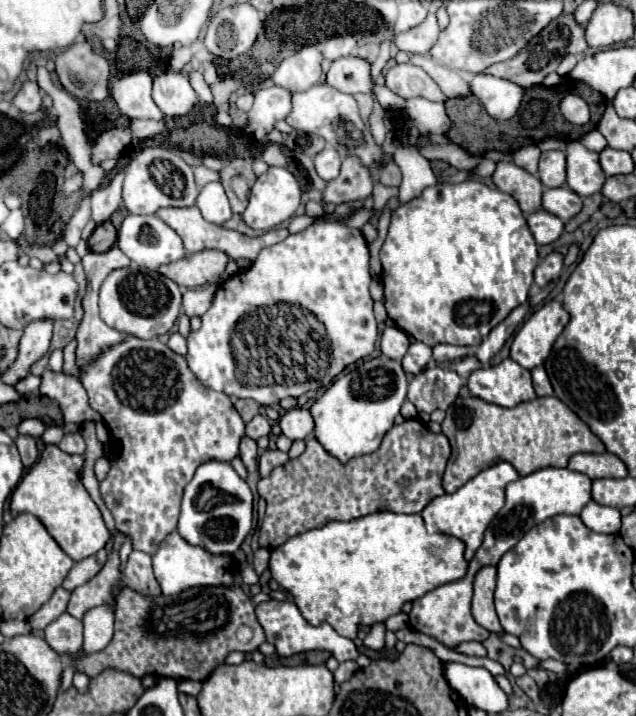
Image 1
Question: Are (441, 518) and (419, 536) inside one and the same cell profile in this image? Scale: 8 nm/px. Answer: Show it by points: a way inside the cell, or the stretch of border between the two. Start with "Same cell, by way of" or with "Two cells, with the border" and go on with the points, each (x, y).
Two cells, with the border (420, 513), (428, 532), (449, 534), (464, 542), (464, 558), (469, 561)

